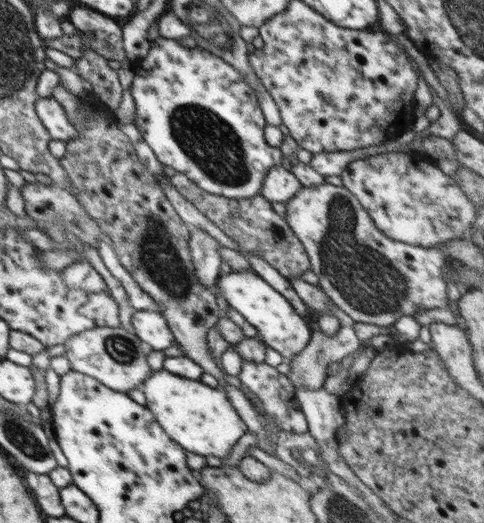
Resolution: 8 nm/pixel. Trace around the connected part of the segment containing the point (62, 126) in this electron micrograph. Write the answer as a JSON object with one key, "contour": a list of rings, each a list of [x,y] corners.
{"contour":[[[39,97],[34,107],[37,117],[51,139],[62,140],[65,143],[77,139],[77,128],[69,122],[63,105],[56,98]]]}

